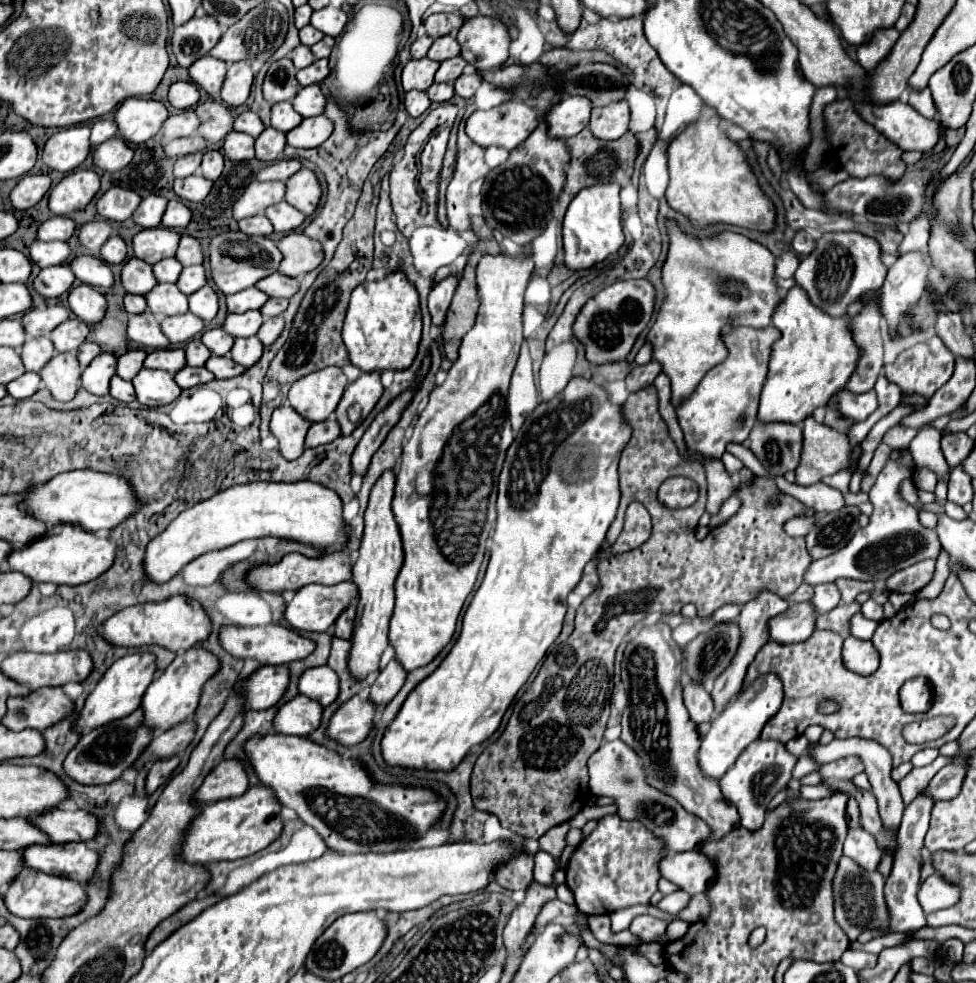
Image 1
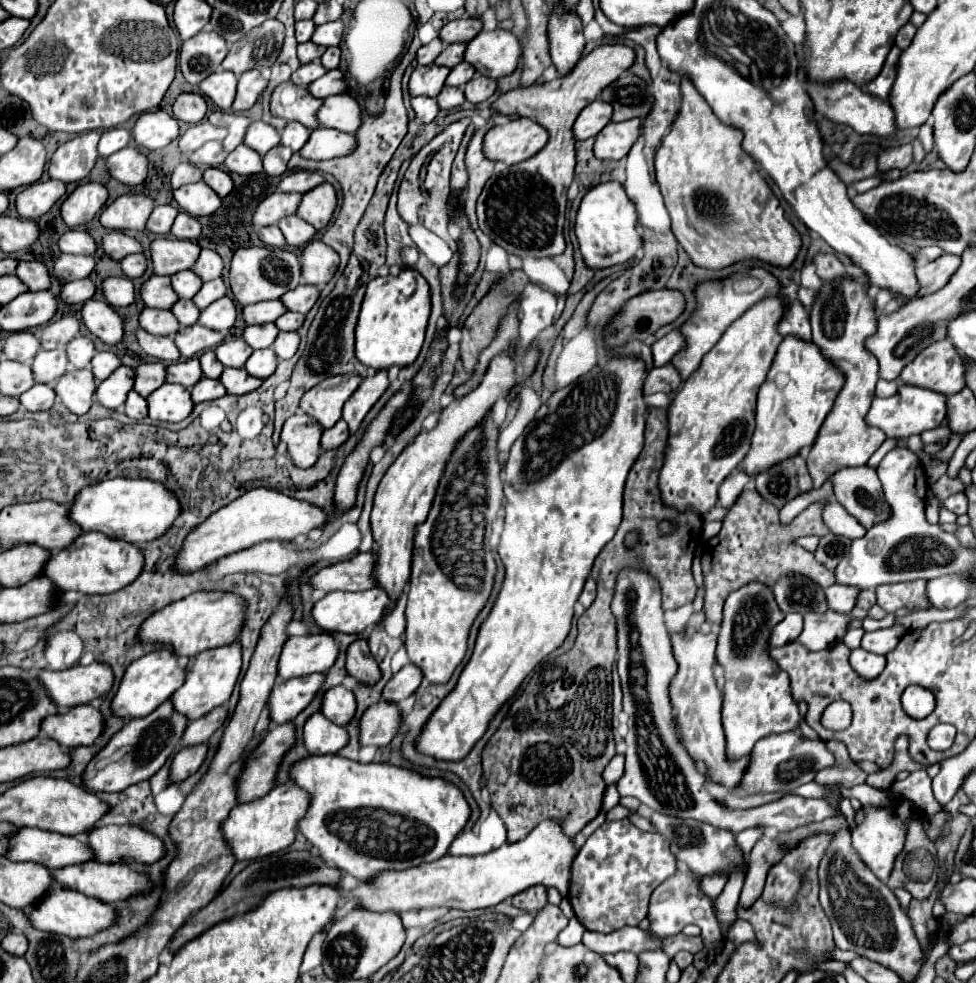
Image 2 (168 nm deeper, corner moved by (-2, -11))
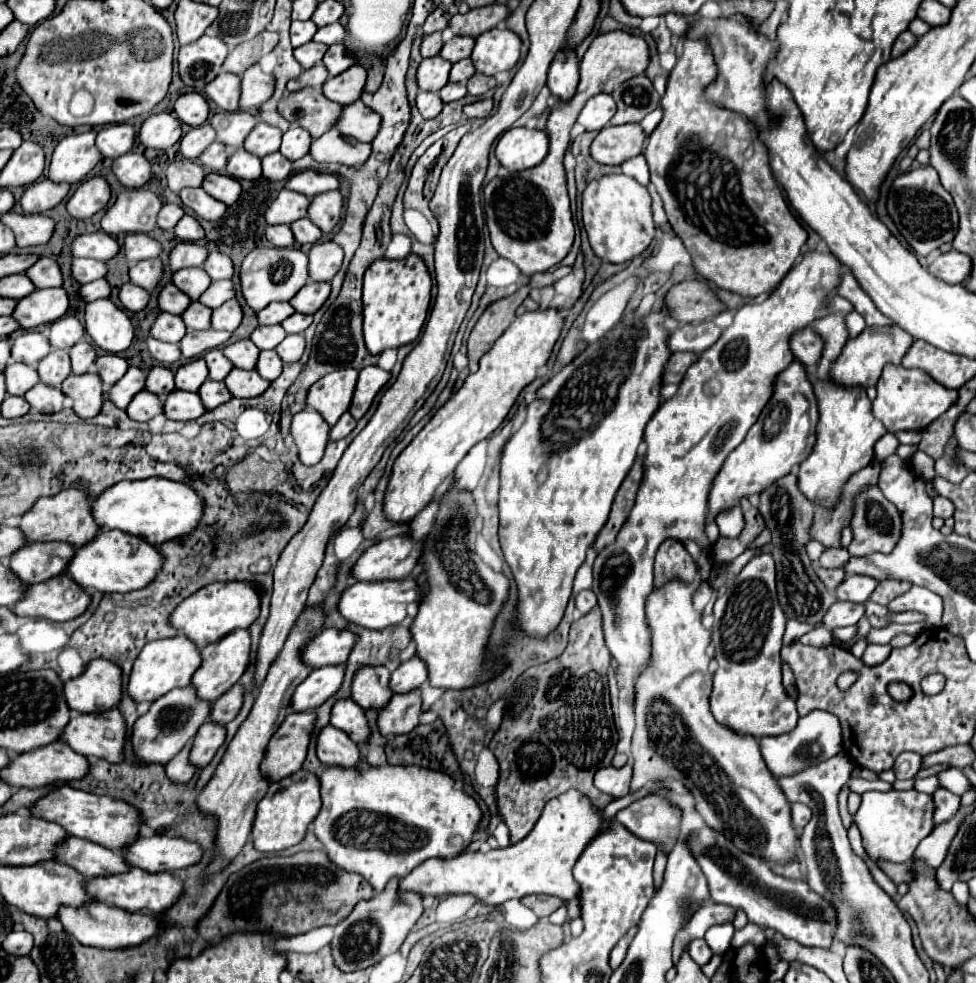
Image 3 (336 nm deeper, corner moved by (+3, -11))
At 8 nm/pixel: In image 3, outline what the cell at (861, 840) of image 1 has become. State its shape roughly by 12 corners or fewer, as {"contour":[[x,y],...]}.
{"contour":[[864,792],[868,858],[906,862],[932,832],[932,796]]}

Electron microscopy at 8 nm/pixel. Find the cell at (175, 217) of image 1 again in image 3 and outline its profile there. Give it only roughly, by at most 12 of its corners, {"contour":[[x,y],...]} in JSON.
{"contour":[[182,216],[174,226],[180,240],[204,238],[204,228],[192,216]]}

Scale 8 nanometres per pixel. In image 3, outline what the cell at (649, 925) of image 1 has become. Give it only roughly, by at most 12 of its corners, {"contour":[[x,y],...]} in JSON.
{"contour":[[692,940],[688,954],[698,966],[712,958],[704,940]]}

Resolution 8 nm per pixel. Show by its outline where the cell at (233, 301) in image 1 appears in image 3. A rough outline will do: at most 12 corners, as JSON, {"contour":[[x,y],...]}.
{"contour":[[288,302],[262,308],[258,324],[280,324],[294,312]]}

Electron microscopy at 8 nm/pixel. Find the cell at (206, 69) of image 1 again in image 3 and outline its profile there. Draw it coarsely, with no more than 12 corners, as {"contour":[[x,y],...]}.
{"contour":[[220,72],[204,88],[222,110],[238,110],[240,76]]}

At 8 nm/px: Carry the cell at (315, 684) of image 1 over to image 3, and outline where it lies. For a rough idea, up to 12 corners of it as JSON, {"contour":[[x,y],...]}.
{"contour":[[352,698],[336,700],[330,724],[356,744],[370,734],[364,710]]}

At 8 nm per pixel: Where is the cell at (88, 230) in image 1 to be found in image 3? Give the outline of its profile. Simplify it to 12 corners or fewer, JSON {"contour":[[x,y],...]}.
{"contour":[[126,234],[122,252],[130,264],[156,258],[160,244],[148,234]]}

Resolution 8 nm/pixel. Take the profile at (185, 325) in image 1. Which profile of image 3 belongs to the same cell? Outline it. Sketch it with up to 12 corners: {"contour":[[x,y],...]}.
{"contour":[[188,330],[180,340],[186,360],[224,346],[230,332]]}

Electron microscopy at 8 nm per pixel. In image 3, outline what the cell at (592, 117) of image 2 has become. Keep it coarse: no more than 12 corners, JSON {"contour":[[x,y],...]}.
{"contour":[[610,94],[586,102],[578,116],[584,130],[602,130],[614,116]]}

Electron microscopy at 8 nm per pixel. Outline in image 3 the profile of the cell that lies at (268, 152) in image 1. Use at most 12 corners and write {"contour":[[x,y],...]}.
{"contour":[[280,152],[262,158],[262,176],[286,180],[290,160]]}

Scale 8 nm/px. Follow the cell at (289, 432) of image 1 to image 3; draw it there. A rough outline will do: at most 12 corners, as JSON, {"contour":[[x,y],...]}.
{"contour":[[316,410],[294,414],[290,434],[302,464],[322,460],[330,426]]}

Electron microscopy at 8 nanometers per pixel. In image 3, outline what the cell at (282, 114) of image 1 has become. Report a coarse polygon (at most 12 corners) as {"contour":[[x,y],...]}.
{"contour":[[292,126],[282,136],[280,152],[288,160],[308,154],[310,134]]}

